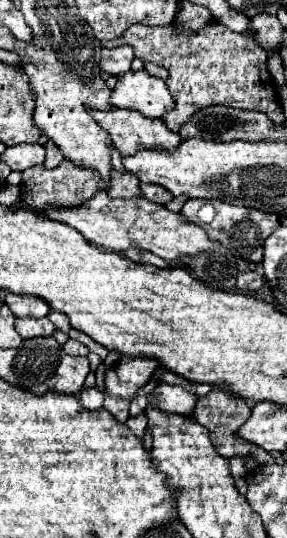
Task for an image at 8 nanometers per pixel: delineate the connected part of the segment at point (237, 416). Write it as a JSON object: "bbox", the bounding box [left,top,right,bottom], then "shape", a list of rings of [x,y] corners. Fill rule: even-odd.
{"bbox":[194,389,258,459],"shape":[[[212,389],[208,395],[198,399],[196,409],[194,409],[194,419],[210,431],[210,439],[212,439],[212,445],[216,447],[216,451],[222,457],[232,459],[232,457],[246,457],[254,449],[258,449],[258,445],[254,445],[250,441],[240,441],[240,437],[236,433],[248,421],[250,413],[252,413],[252,409],[246,401],[236,401],[236,397],[224,393],[222,389]]]}

